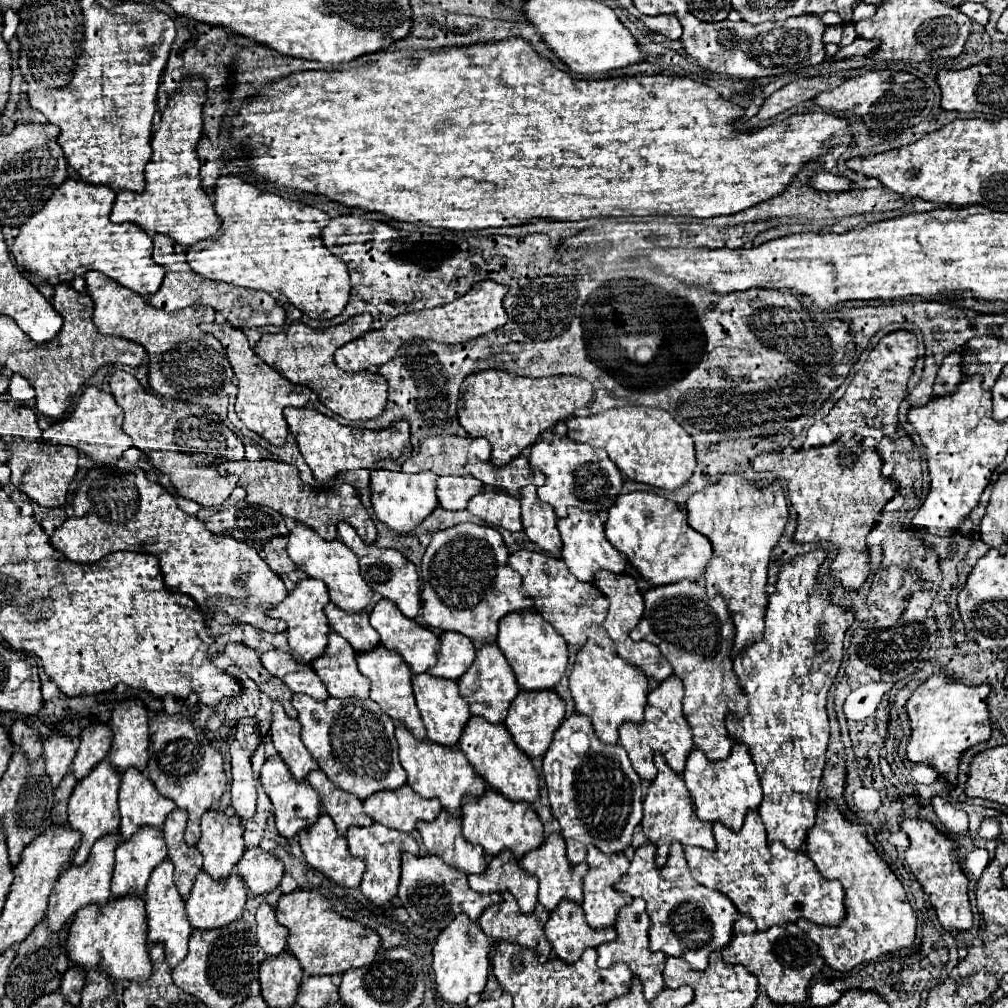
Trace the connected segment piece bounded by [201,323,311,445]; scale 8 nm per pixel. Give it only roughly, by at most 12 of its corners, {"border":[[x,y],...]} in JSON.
{"border":[[201,323],[225,345],[237,377],[239,419],[285,445],[287,405],[305,407],[295,385],[263,363],[241,329]]}

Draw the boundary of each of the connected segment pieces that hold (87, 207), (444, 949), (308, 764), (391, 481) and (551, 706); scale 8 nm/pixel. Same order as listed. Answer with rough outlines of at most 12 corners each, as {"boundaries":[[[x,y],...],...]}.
{"boundaries":[[[65,179],[15,263],[51,285],[95,269],[143,297],[153,241],[109,221],[115,191]],[[459,915],[433,945],[437,993],[483,993],[495,939]],[[273,701],[271,739],[293,777],[305,779],[317,761],[303,745],[301,723]],[[371,471],[377,519],[413,531],[437,507],[431,471]],[[519,691],[505,727],[527,757],[545,755],[565,719],[555,691]]]}

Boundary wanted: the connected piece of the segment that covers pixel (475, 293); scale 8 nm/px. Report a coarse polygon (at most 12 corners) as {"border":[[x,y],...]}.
{"border":[[495,281],[403,313],[335,351],[343,371],[377,369],[401,343],[465,343],[507,323]]}

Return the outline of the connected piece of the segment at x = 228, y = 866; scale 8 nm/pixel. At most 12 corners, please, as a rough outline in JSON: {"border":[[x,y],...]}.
{"border":[[225,811],[201,819],[197,849],[213,879],[245,853],[243,821]]}

